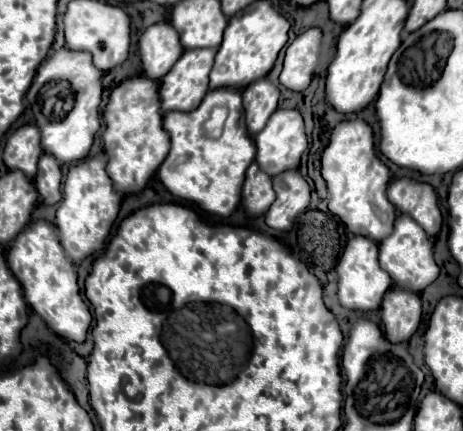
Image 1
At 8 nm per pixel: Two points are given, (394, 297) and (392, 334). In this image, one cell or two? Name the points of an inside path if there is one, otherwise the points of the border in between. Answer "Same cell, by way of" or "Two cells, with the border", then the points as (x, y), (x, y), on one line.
Same cell, by way of (396, 316)

